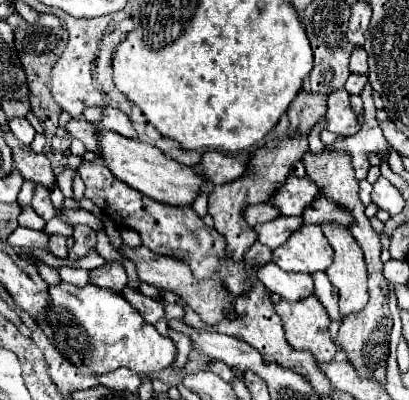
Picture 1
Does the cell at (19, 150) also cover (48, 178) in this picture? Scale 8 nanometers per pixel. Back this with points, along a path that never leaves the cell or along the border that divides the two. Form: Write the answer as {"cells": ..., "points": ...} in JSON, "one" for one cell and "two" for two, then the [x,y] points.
{"cells":"one","points":[[33,165]]}

